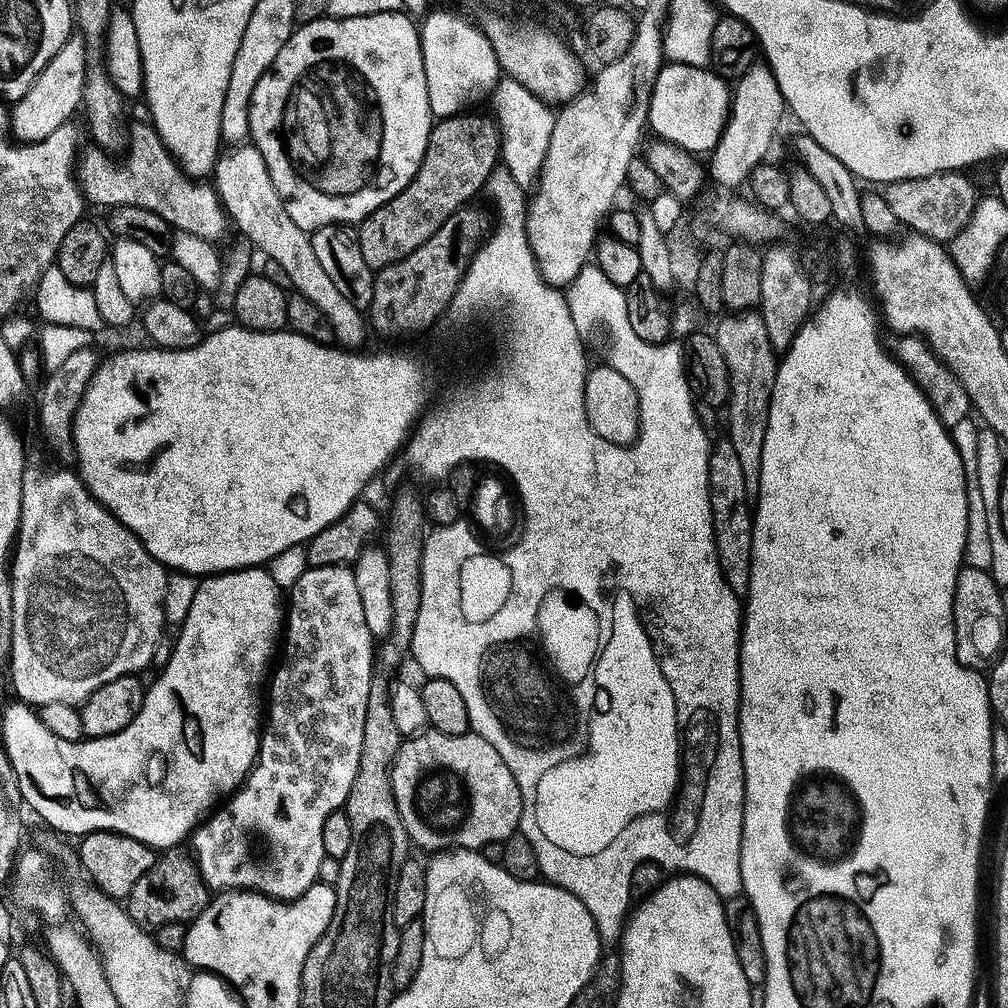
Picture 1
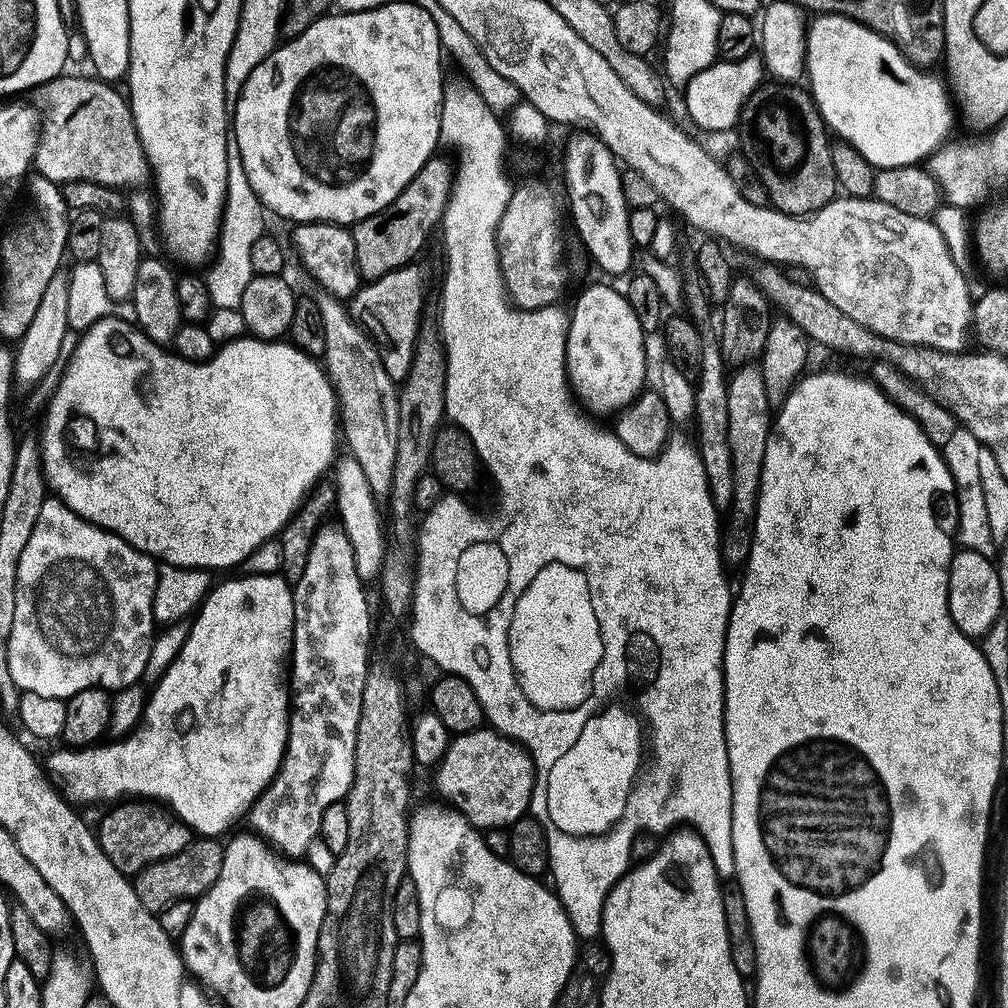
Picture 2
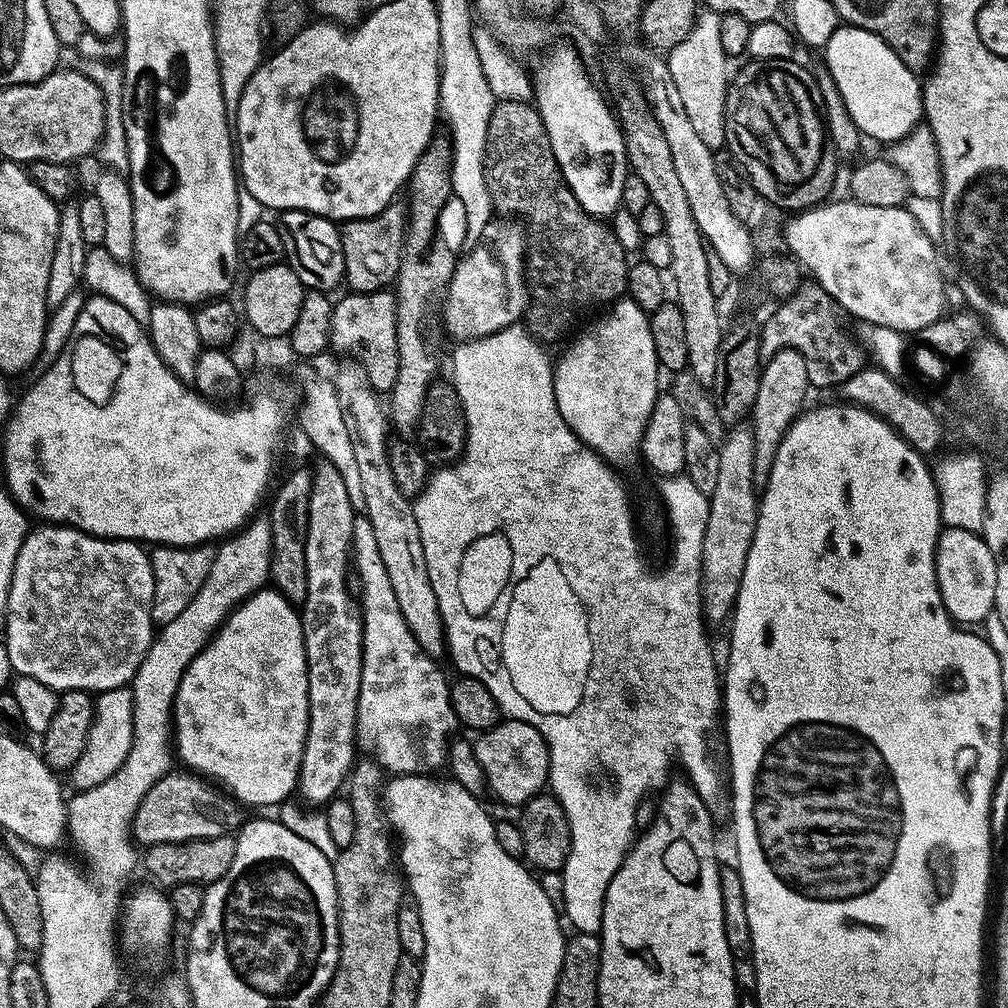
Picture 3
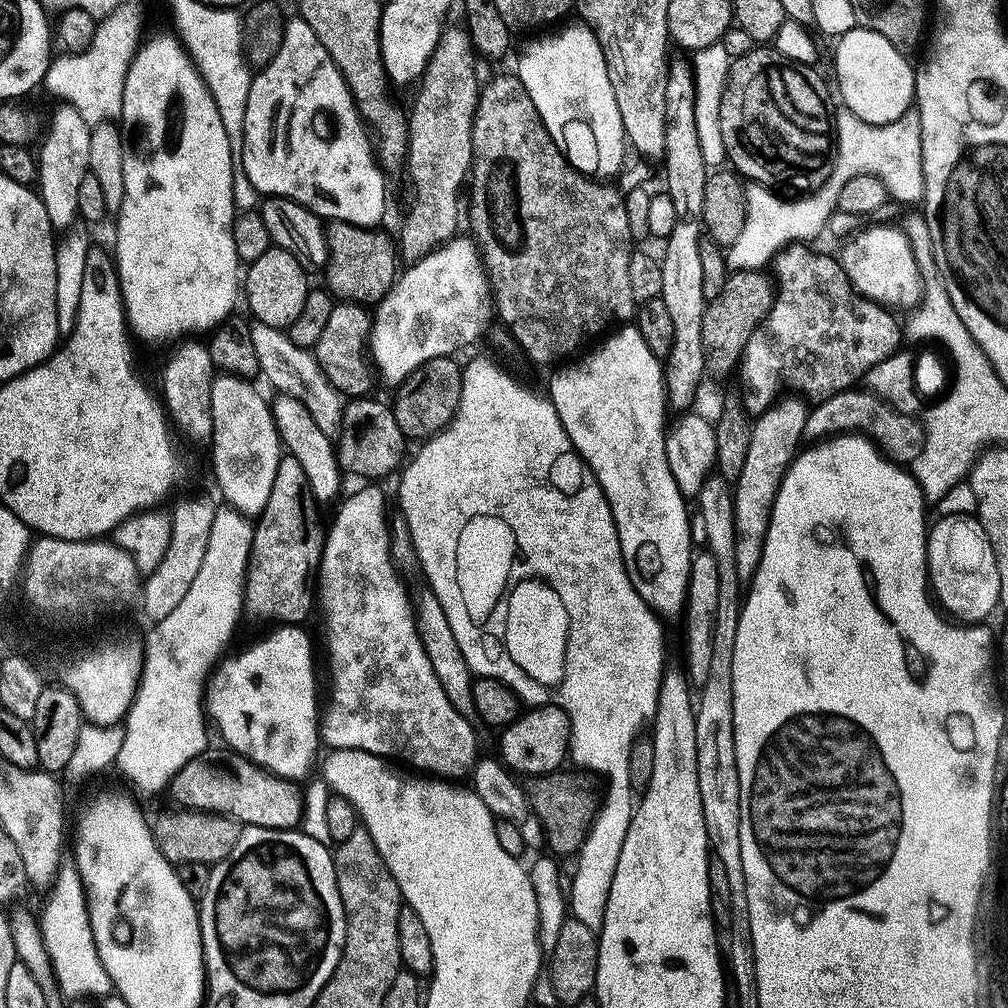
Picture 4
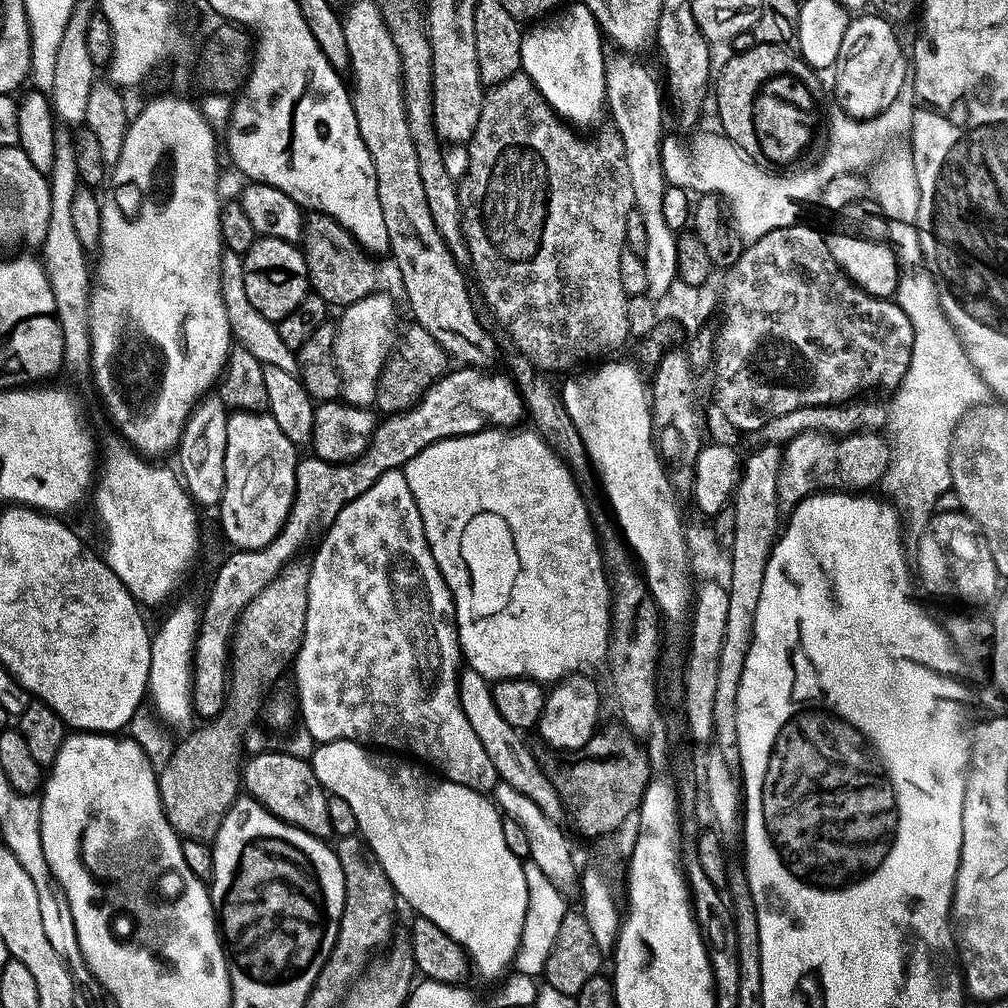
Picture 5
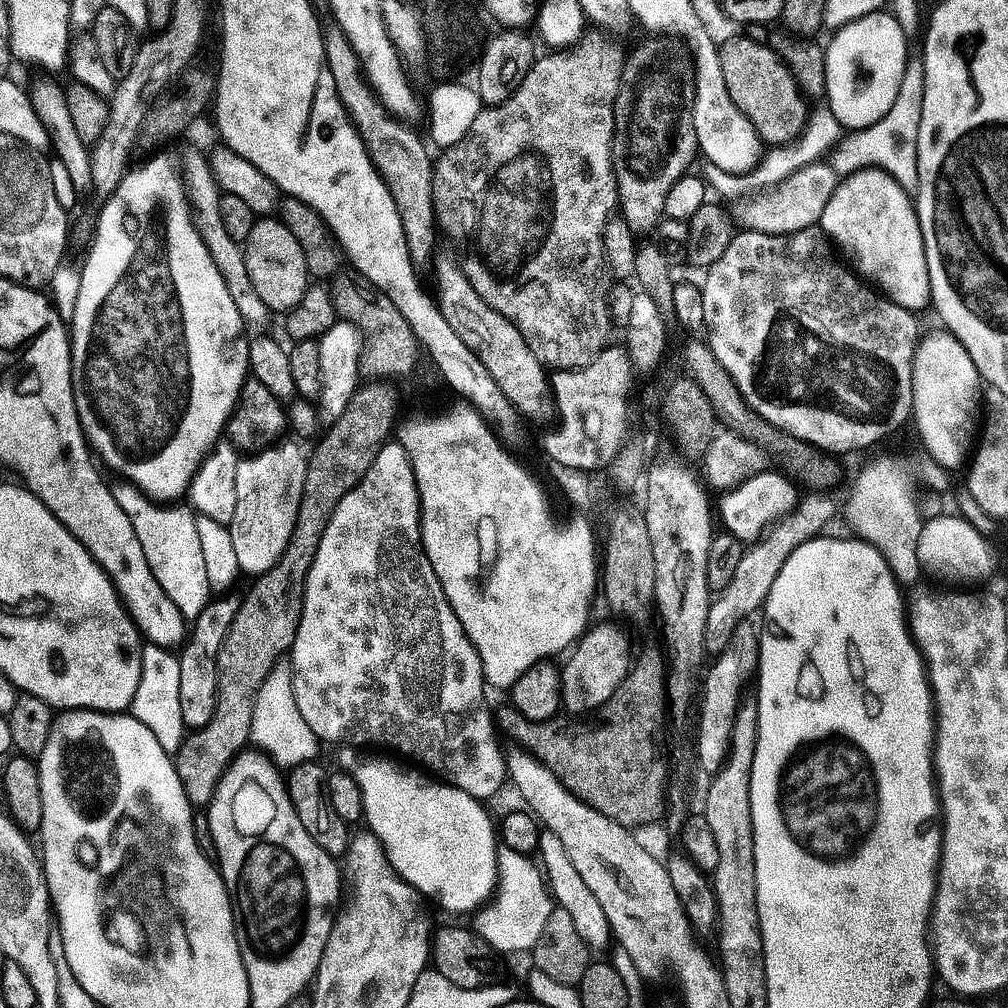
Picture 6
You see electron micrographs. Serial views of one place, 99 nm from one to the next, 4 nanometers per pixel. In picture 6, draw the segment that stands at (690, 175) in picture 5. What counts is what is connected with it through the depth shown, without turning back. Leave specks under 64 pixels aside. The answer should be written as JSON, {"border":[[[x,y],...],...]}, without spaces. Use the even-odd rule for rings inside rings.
{"border":[[[827,106],[815,107],[809,113],[808,124],[795,144],[782,144],[773,147],[765,155],[764,161],[761,161],[755,170],[745,175],[719,173],[716,178],[718,179],[716,188],[726,198],[740,198],[756,190],[764,192],[779,187],[780,184],[800,169],[808,165],[823,163],[831,155],[831,152],[836,148],[841,138],[842,129],[832,109]]]}

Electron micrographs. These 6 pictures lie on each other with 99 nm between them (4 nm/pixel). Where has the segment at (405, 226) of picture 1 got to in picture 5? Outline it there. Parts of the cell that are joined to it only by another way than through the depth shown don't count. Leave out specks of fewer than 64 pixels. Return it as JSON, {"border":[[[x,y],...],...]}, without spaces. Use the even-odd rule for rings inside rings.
{"border":[[[321,212],[307,213],[302,251],[306,258],[311,291],[325,300],[329,309],[349,308],[377,291],[373,253],[366,251],[334,218]]]}

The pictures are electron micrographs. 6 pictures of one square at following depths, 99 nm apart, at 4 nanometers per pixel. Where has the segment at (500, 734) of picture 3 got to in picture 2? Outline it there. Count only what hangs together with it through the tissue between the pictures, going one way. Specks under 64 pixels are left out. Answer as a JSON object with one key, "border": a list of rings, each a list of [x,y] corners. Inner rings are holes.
{"border":[[[491,727],[455,737],[434,774],[439,799],[462,813],[475,828],[508,830],[529,815],[536,789],[532,755]]]}

